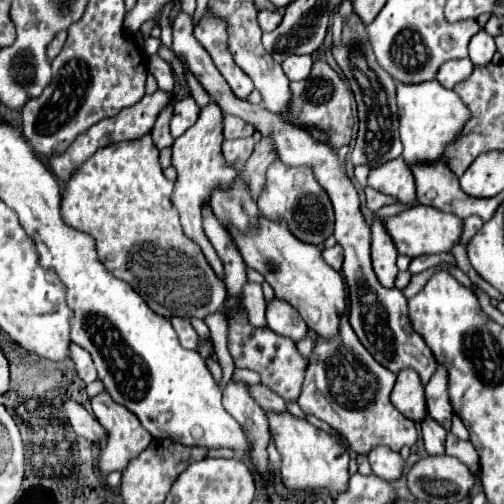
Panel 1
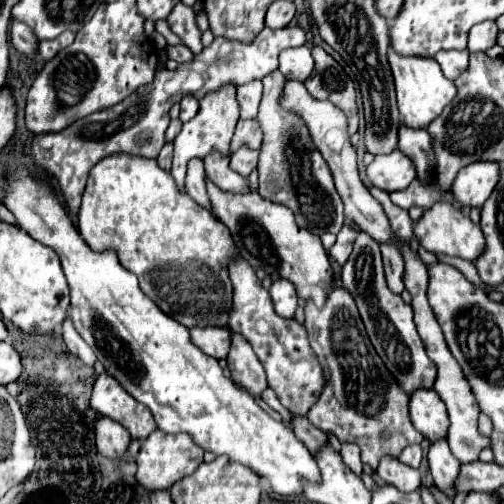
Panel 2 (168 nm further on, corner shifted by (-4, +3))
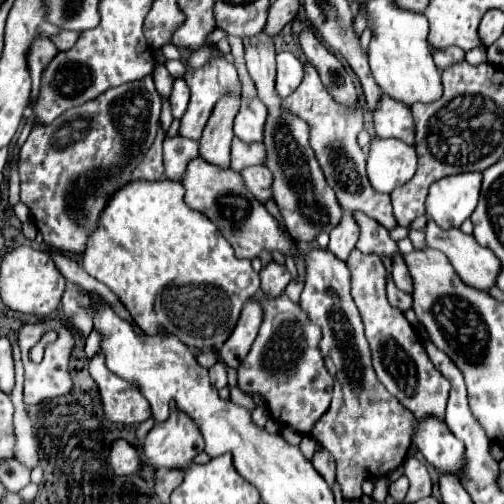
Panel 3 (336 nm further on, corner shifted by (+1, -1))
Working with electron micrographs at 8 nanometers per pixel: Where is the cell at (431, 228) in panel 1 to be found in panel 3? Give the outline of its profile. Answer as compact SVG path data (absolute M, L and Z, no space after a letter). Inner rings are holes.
M428 220L424 232L426 232L426 244L428 244L428 248L444 252L446 258L450 260L450 264L454 266L454 270L458 272L458 276L468 286L474 286L478 290L488 290L490 286L494 286L494 278L498 276L498 260L496 260L496 256L488 248L480 246L474 240L474 236L464 234L460 228L448 228L448 230L444 230L438 224L434 224L434 220Z

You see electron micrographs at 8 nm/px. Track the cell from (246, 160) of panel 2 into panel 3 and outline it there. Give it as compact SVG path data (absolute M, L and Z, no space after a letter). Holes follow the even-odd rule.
M248 166L240 170L240 176L244 180L244 186L260 200L266 202L270 198L270 172L262 166Z

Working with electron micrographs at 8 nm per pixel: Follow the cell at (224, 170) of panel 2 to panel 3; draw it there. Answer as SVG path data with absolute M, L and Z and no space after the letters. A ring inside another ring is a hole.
M222 100L222 104L214 108L214 116L210 116L200 138L200 158L222 170L230 168L230 142L234 138L232 122L238 112L238 102L240 100Z

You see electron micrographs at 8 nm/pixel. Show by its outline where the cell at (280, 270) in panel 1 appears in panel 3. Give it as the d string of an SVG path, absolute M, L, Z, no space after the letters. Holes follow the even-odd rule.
M198 158L190 160L182 186L186 188L186 204L216 222L218 230L230 242L238 258L254 260L260 256L262 250L278 250L282 256L296 256L296 240L290 238L288 230L278 224L278 220L266 210L262 202L258 202L254 196L250 196L250 192L246 192L242 180L238 180L238 172L222 172L220 168L204 164L204 160Z

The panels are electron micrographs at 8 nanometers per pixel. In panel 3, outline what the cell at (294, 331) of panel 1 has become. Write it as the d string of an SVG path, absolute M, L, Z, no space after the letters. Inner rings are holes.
M272 262L272 264L268 264L266 268L262 268L260 280L262 280L260 292L262 292L264 296L278 298L278 296L284 294L284 288L286 288L288 282L290 282L290 272L286 270L286 266L278 266L276 262Z

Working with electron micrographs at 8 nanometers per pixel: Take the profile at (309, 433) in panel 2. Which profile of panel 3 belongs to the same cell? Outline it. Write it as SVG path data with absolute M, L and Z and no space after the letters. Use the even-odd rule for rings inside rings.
M318 448L318 450L314 452L314 456L312 456L312 466L314 466L314 468L324 476L324 480L332 486L336 464L334 464L334 458L330 456L330 452L328 452L326 448Z

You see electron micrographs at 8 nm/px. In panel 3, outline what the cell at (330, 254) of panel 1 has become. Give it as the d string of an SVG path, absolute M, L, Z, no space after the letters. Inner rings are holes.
M344 214L340 224L330 232L328 250L338 260L346 260L348 254L354 250L356 242L358 242L358 224L356 224L356 220L352 220L350 214Z

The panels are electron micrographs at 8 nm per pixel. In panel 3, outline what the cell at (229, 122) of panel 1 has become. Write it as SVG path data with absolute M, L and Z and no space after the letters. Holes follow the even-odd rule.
M234 136L232 140L232 148L230 148L230 160L232 160L232 168L236 172L240 172L246 166L254 166L254 164L262 164L264 160L264 144L262 142L242 142L238 140L238 136Z

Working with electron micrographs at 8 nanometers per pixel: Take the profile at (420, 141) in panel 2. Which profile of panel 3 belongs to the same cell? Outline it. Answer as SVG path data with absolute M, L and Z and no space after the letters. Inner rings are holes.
M382 96L382 104L374 116L374 126L378 138L398 138L408 146L414 146L416 142L412 112L388 96Z

